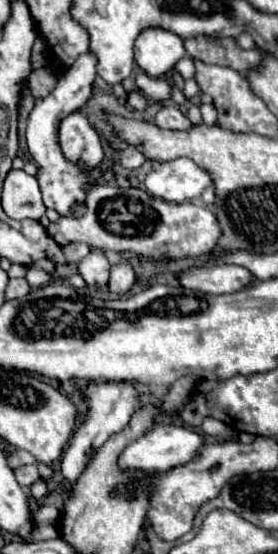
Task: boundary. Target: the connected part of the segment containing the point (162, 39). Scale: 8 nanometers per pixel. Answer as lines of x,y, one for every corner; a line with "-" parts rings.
144,28
134,44
138,66
148,76
164,76
172,66
186,56
184,42
178,34
164,28

